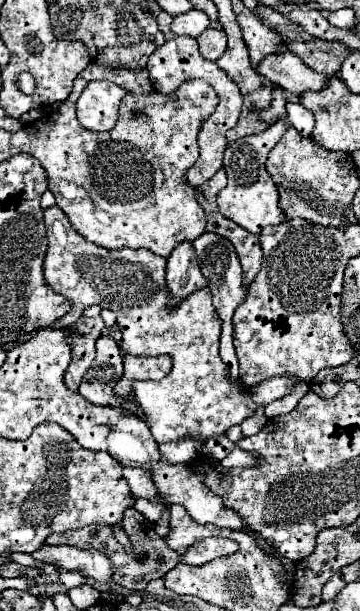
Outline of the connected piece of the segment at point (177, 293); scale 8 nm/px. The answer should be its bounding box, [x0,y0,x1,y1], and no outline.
[165,242,207,308]

